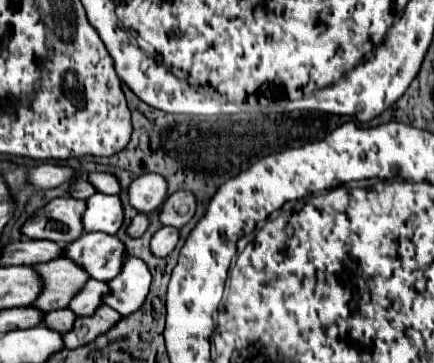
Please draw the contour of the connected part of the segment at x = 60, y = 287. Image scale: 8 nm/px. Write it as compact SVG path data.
M55 258L51 262L41 262L33 266L35 272L41 278L41 292L31 304L31 308L41 312L51 312L59 308L67 308L67 302L87 282L87 274L79 270L79 266L73 266L73 262L67 262L67 258Z

